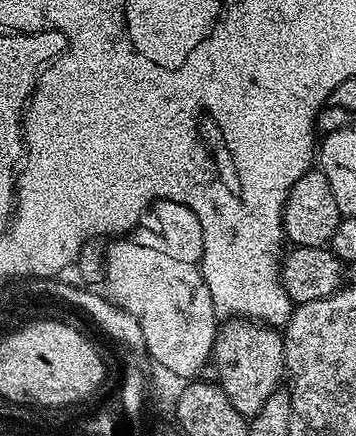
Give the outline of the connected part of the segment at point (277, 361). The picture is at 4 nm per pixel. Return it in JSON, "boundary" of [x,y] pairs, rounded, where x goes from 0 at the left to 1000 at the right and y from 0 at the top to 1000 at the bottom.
{"boundary":[[[643,732],[598,775],[596,844],[610,844],[615,881],[649,915],[649,933],[702,961],[719,954],[750,911],[781,894],[801,853],[792,766],[775,752],[697,732]]]}

